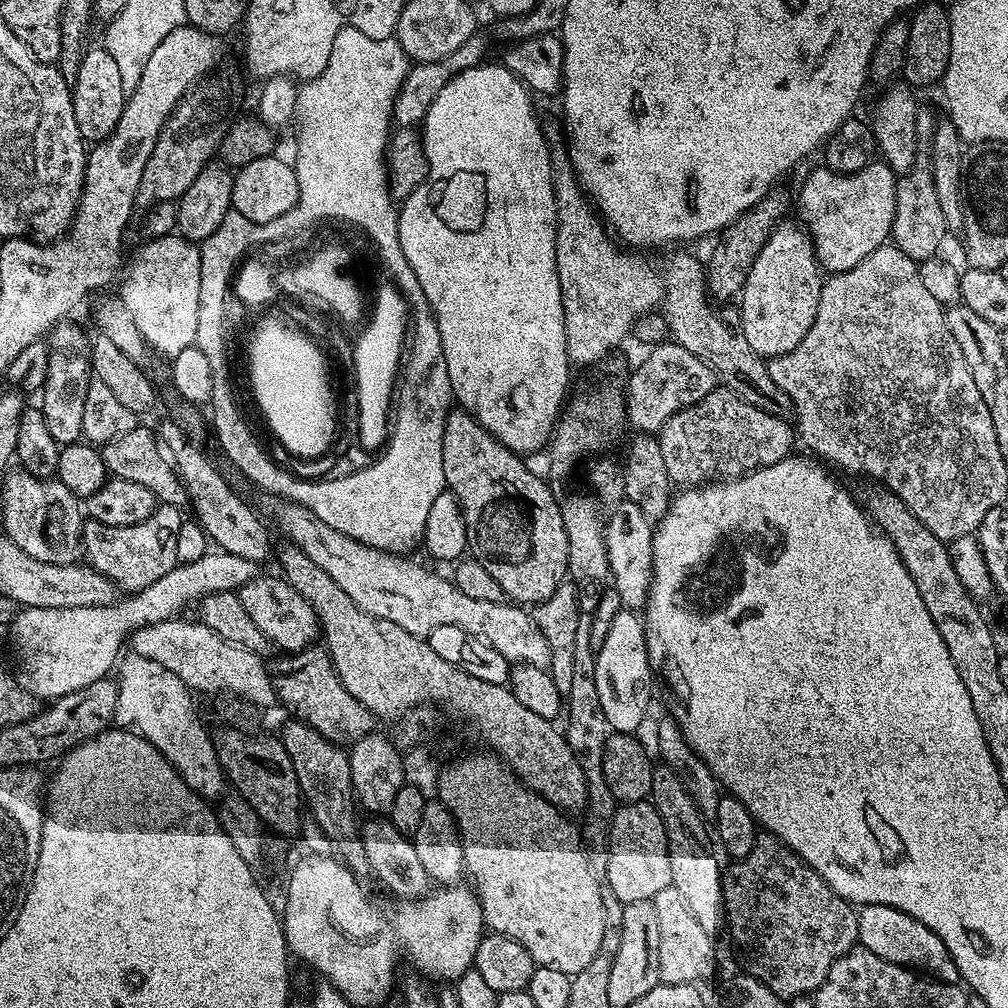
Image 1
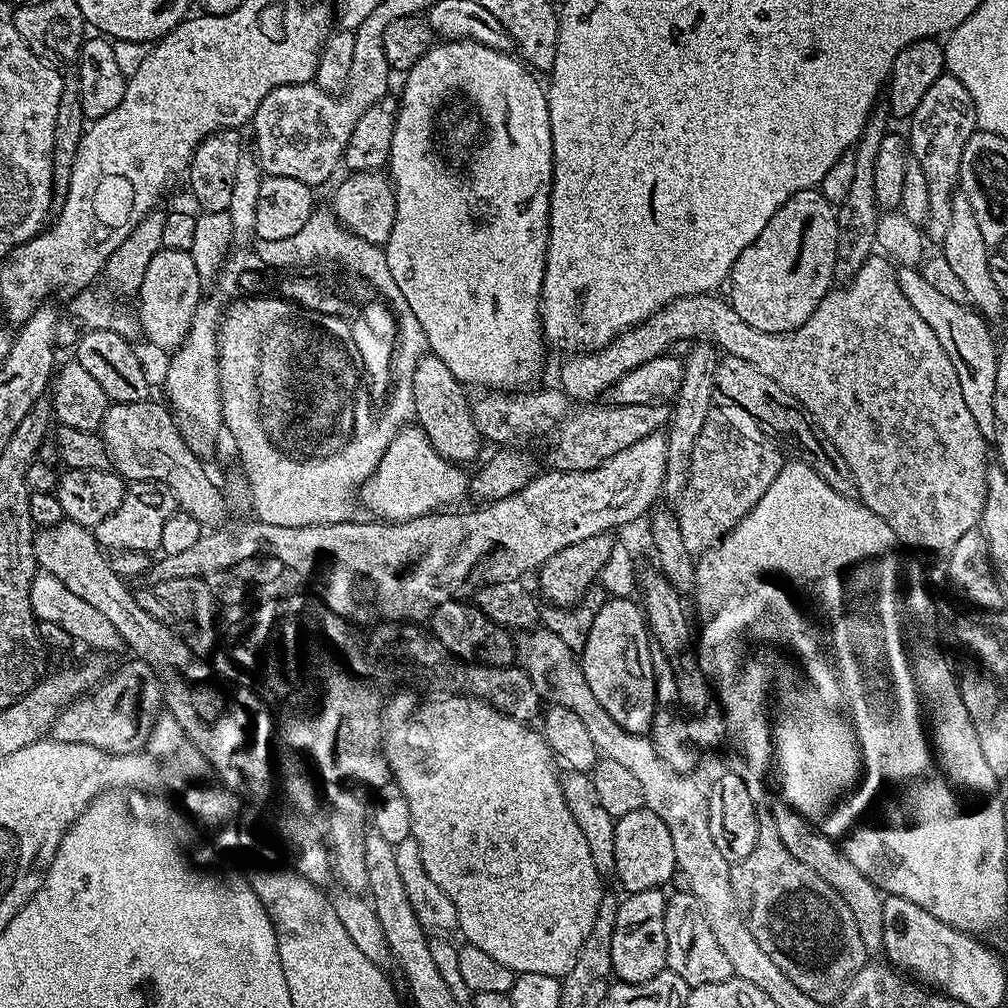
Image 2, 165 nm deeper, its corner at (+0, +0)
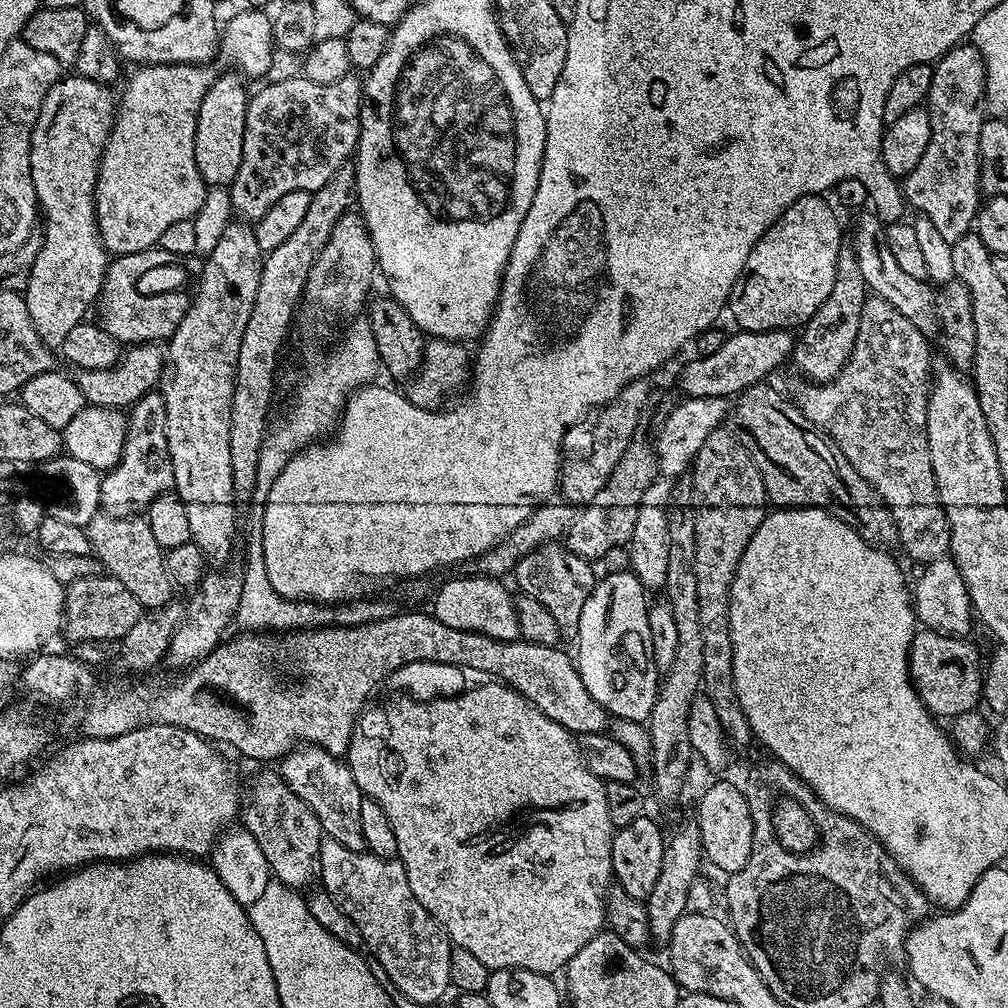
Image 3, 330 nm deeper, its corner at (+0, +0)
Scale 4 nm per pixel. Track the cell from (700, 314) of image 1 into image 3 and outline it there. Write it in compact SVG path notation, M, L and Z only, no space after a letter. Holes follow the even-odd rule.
M761 382L741 392L734 400L734 416L738 435L752 451L752 460L756 469L762 474L764 489L768 491L768 500L781 508L824 508L856 529L866 543L885 550L897 543L896 523L891 508L884 505L884 500L874 489L850 466L839 448L803 416L791 399L784 400L780 392L771 388L771 383Z

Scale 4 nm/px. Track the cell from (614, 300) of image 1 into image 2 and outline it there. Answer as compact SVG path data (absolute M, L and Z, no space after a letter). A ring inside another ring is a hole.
M883 254L869 256L867 262L862 266L862 270L858 270L858 274L854 274L852 279L843 286L836 286L828 291L822 298L822 302L814 310L814 314L810 314L810 318L804 325L795 328L792 332L754 330L754 326L742 322L742 318L738 318L738 314L734 314L734 310L727 299L720 297L719 300L719 295L716 294L683 296L677 300L672 300L666 306L662 306L662 310L658 310L653 316L646 318L640 324L635 324L633 328L627 328L625 332L620 333L612 343L607 344L604 348L588 350L583 354L569 355L572 357L560 368L558 387L573 402L592 402L595 401L592 399L599 392L600 395L607 393L612 385L617 384L626 374L630 374L630 370L634 370L634 366L642 366L642 362L650 362L650 358L665 355L671 349L668 348L671 344L676 344L679 340L711 342L717 349L723 350L727 355L742 358L746 362L758 366L758 370L762 370L762 374L766 374L766 378L774 378L774 382L778 382L778 386L782 386L782 390L786 390L786 394L790 394L795 398L796 403L808 413L812 423L822 433L823 439L831 447L836 448L838 454L842 454L842 458L846 458L846 466L850 466L852 477L856 480L855 495L860 503L865 504L870 510L874 510L874 514L878 514L878 518L882 518L882 522L886 522L886 526L890 526L890 530L894 530L897 541L905 549L913 548L916 552L929 552L930 555L940 556L940 558L947 557L948 552L954 550L958 538L962 538L962 534L973 531L980 523L980 515L984 509L986 494L988 493L990 444L978 430L978 425L974 422L974 417L970 415L970 410L966 407L966 402L962 398L962 386L958 386L958 374L954 374L954 362L950 362L950 358L946 358L946 350L942 350L942 342L938 342L938 334L934 334L934 330L930 330L930 326L926 326L926 322L922 322L918 310L914 310L914 306L910 306L910 302L906 299L906 294L902 294L902 286L898 286L896 274L897 269L894 267L893 261L889 260L887 256Z

